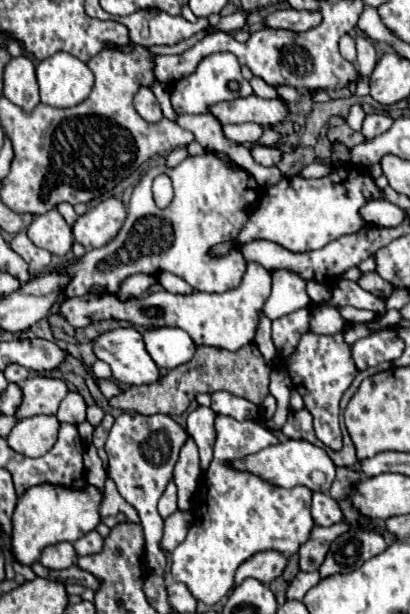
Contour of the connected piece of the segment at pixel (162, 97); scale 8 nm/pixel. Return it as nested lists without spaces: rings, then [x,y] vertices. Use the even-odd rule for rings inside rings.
[[[156,82],[156,84],[152,86],[152,92],[156,94],[156,98],[158,98],[160,106],[162,106],[162,112],[164,112],[164,116],[166,116],[168,120],[174,120],[174,122],[176,122],[178,114],[176,114],[176,110],[172,110],[172,104],[170,104],[170,90],[168,90],[164,84]]]

